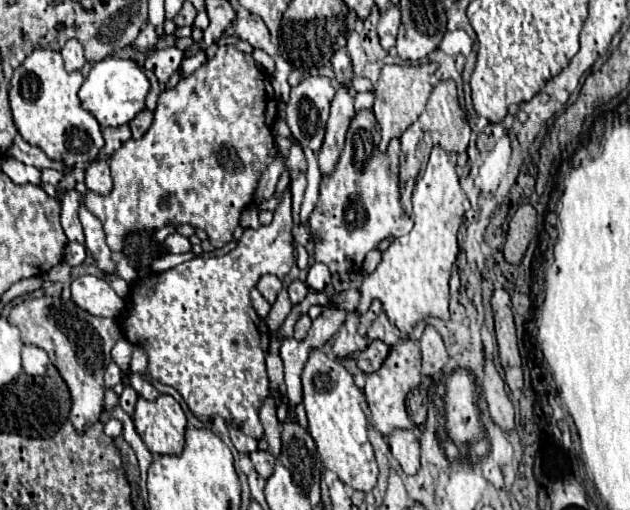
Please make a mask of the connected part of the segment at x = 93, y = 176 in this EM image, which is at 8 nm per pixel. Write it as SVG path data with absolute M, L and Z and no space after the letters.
M97 159L87 167L85 173L85 185L89 191L95 191L99 195L109 195L113 189L113 179L109 171L109 163L105 159Z

